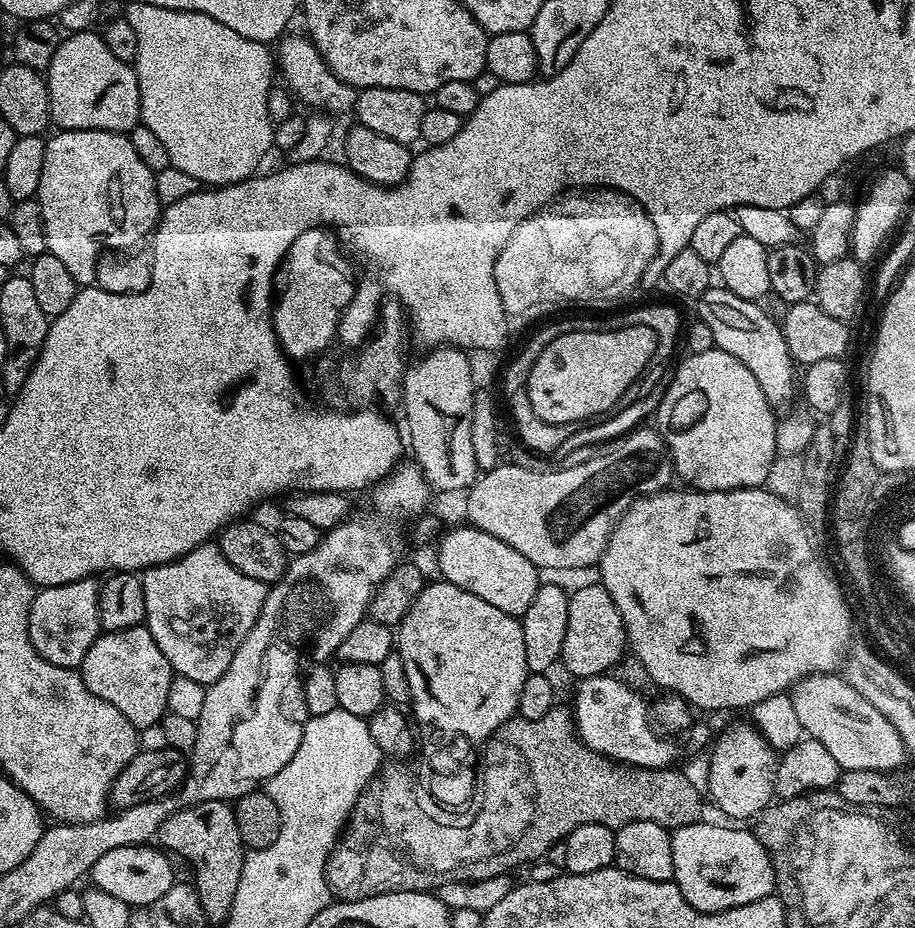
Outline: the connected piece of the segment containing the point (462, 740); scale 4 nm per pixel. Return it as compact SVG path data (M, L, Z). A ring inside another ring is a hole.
M437 579L437 584L432 582L425 583L422 594L418 594L418 598L414 602L414 606L410 606L410 610L406 614L406 618L399 624L394 632L394 648L400 653L402 662L406 662L406 676L410 678L410 709L416 715L416 720L420 723L420 732L418 730L419 739L424 739L424 753L422 758L430 765L431 782L433 783L433 791L436 795L443 797L444 801L451 801L457 804L462 797L468 796L471 792L468 784L471 779L471 772L468 772L472 765L473 750L483 749L497 730L505 727L509 723L511 716L517 715L516 707L518 706L518 698L522 694L522 682L526 682L526 678L530 675L526 666L526 642L522 642L522 626L519 619L510 614L506 614L502 610L498 610L498 606L490 606L490 602L482 602L482 598L478 598L478 594L470 594L466 590L462 590L458 586L449 584L447 580Z

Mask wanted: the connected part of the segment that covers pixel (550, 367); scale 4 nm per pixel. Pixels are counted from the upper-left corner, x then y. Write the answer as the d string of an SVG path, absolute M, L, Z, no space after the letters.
M626 324L609 332L562 334L538 354L528 375L526 391L534 414L546 422L576 426L611 413L622 394L651 365L655 348L654 330L645 324Z

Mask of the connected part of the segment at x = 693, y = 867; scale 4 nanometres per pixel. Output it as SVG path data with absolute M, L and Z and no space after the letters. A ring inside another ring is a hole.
M701 822L682 826L672 832L672 849L674 850L674 874L672 880L682 890L686 902L700 912L728 912L731 908L746 906L746 902L758 902L773 895L776 889L775 866L771 855L756 837L755 831L744 826L727 828L724 824L707 824Z

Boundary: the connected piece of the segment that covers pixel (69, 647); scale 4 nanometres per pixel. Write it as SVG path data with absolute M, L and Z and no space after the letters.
M92 578L40 588L32 597L28 615L28 633L34 650L54 666L79 669L82 658L86 658L86 650L90 650L102 632L98 618L99 597L100 584Z

